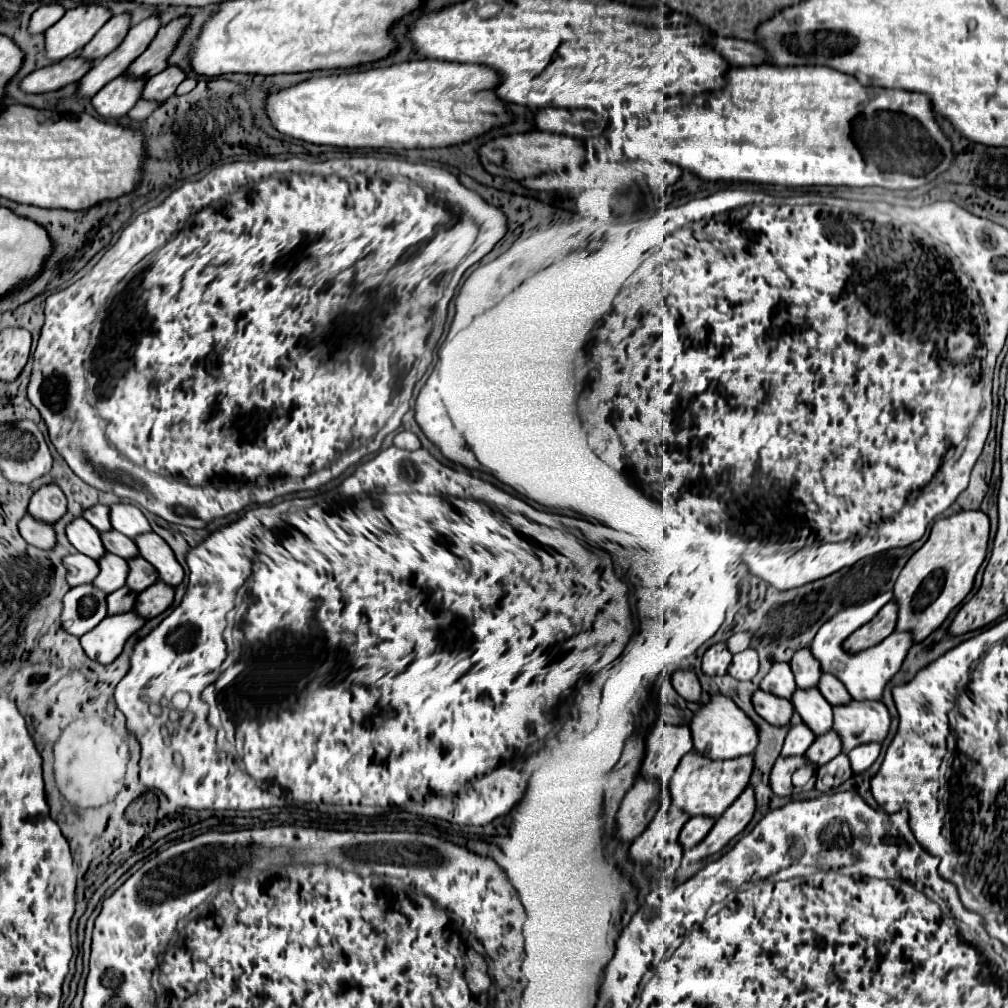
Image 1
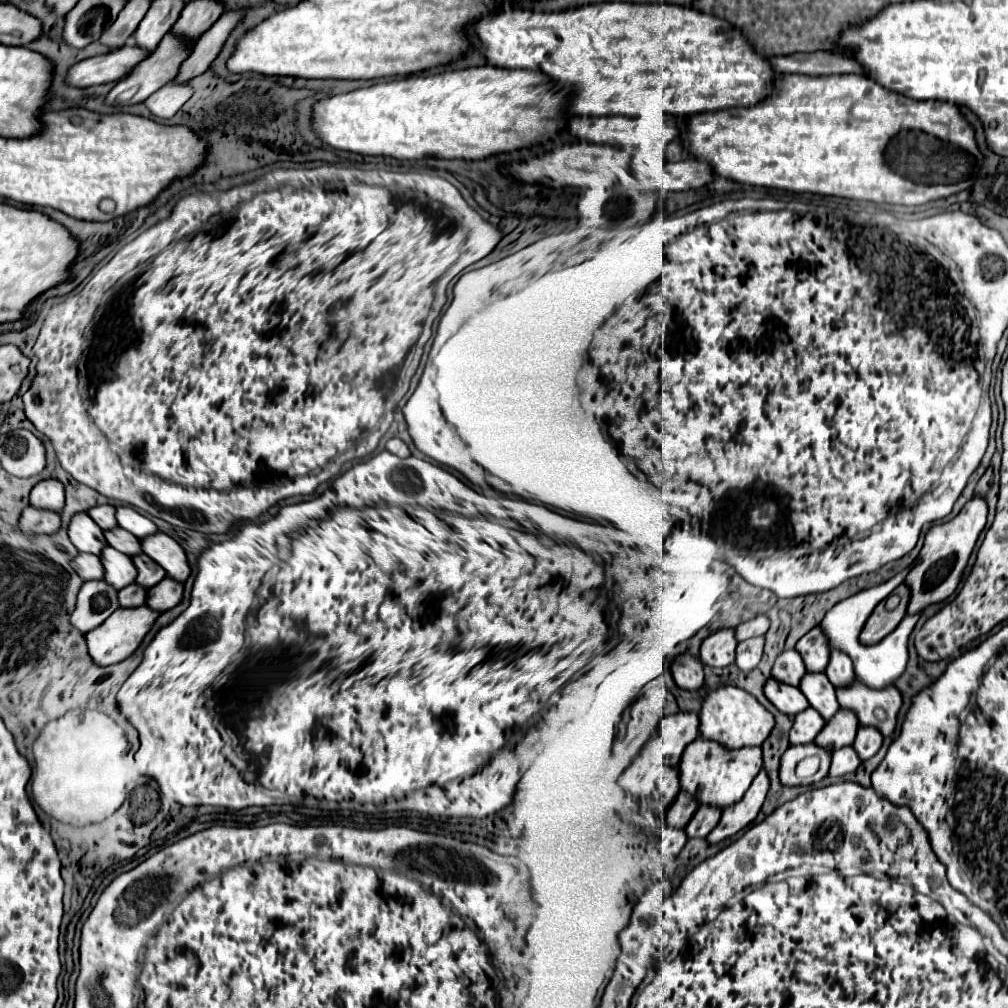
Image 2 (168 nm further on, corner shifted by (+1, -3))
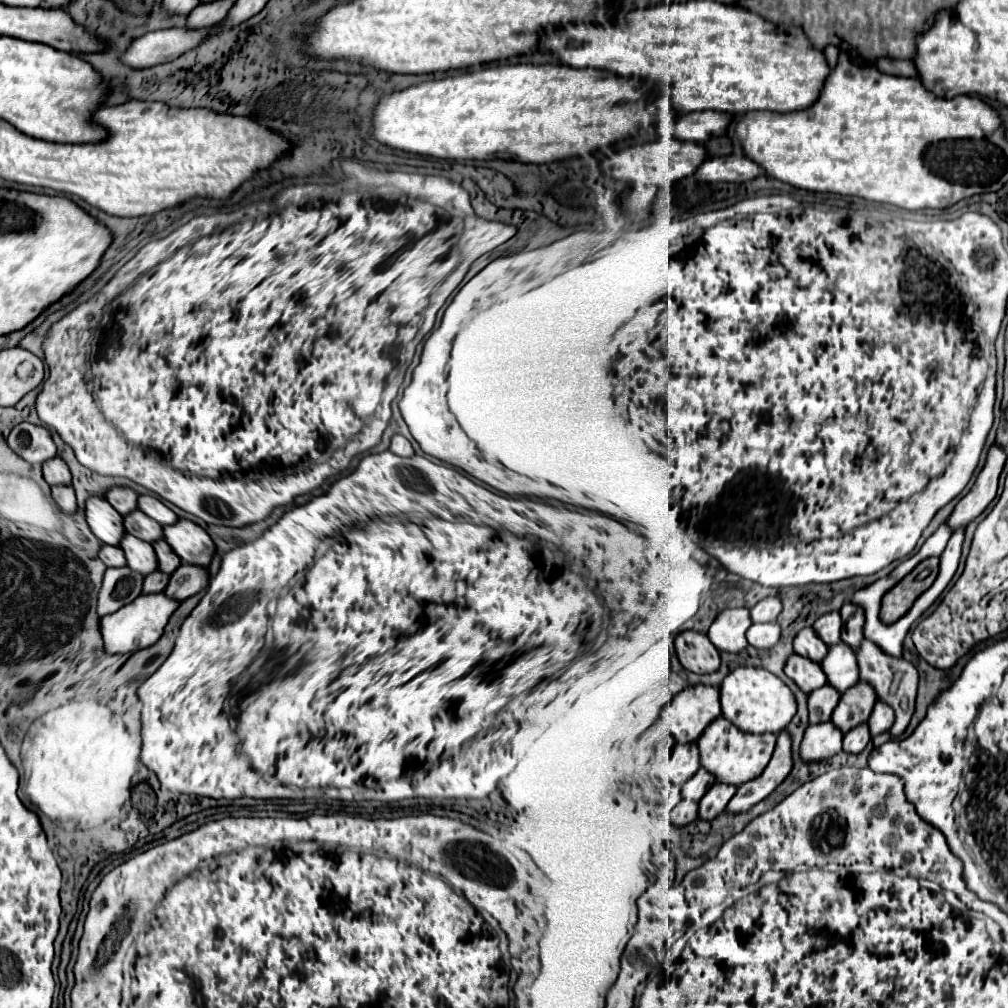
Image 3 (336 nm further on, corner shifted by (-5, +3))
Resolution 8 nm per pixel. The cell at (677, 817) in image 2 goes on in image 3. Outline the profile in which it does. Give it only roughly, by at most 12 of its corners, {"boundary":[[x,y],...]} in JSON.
{"boundary":[[700,767],[686,785],[682,797],[700,801],[714,783],[714,775]]}

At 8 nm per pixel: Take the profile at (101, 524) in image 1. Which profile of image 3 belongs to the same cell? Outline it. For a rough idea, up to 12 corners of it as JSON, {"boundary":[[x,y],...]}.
{"boundary":[[112,487],[106,497],[122,515],[138,505],[138,493]]}

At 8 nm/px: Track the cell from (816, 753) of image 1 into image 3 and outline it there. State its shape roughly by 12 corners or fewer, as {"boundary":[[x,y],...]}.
{"boundary":[[858,681],[832,713],[842,733],[868,721],[874,687]]}

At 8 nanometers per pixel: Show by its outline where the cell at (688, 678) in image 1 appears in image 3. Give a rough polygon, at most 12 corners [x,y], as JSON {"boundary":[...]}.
{"boundary":[[706,633],[676,637],[680,663],[694,673],[714,673],[720,653]]}

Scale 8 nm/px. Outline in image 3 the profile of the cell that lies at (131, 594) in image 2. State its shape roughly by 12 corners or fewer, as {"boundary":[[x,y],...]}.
{"boundary":[[162,571],[146,575],[142,593],[162,593],[170,575]]}

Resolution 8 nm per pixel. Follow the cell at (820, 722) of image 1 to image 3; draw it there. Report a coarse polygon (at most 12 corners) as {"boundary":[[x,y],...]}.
{"boundary":[[830,647],[822,667],[840,693],[858,681],[856,651]]}

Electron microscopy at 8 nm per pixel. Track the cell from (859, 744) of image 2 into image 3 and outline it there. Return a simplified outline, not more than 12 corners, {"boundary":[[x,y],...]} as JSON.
{"boundary":[[876,701],[868,719],[870,733],[878,735],[894,723],[894,709]]}

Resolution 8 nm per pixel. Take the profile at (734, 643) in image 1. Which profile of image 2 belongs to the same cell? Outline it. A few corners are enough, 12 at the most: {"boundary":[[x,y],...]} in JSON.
{"boundary":[[758,615],[736,627],[736,639],[766,635],[770,621]]}

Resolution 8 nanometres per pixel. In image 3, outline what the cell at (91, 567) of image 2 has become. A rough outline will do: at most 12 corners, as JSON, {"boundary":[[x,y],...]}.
{"boundary":[[104,545],[100,559],[108,567],[124,567],[126,557],[120,547]]}

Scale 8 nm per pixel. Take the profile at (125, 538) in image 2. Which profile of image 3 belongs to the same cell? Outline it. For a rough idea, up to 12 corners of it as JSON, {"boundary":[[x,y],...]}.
{"boundary":[[140,509],[124,517],[126,533],[150,543],[162,539],[162,525]]}

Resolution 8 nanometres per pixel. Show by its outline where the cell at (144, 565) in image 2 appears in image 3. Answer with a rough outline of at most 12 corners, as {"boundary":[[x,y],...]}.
{"boundary":[[164,539],[156,541],[158,569],[170,575],[180,567],[180,557]]}

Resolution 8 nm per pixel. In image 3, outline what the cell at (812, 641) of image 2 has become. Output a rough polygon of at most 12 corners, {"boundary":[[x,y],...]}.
{"boundary":[[840,611],[822,615],[814,627],[828,645],[840,641]]}

